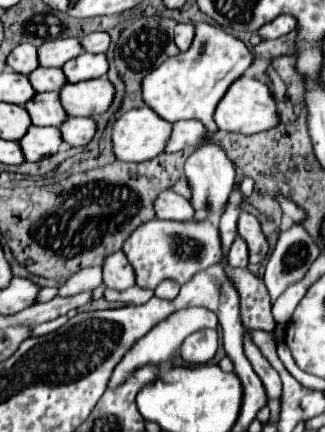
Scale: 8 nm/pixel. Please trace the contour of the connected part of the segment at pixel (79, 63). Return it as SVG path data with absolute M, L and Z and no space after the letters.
M81 53L79 57L71 59L63 67L69 83L85 81L85 79L97 79L105 77L109 71L107 55L95 55L95 53Z

